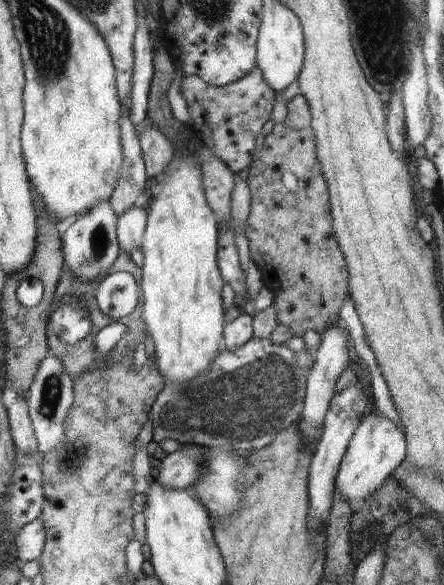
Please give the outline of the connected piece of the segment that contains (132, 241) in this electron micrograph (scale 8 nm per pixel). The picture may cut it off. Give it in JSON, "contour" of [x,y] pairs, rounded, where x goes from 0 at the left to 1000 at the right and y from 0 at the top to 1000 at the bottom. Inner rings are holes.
{"contour":[[[297,354],[268,368],[261,381],[266,422],[295,436],[304,424],[315,424],[327,386],[324,356]]]}

